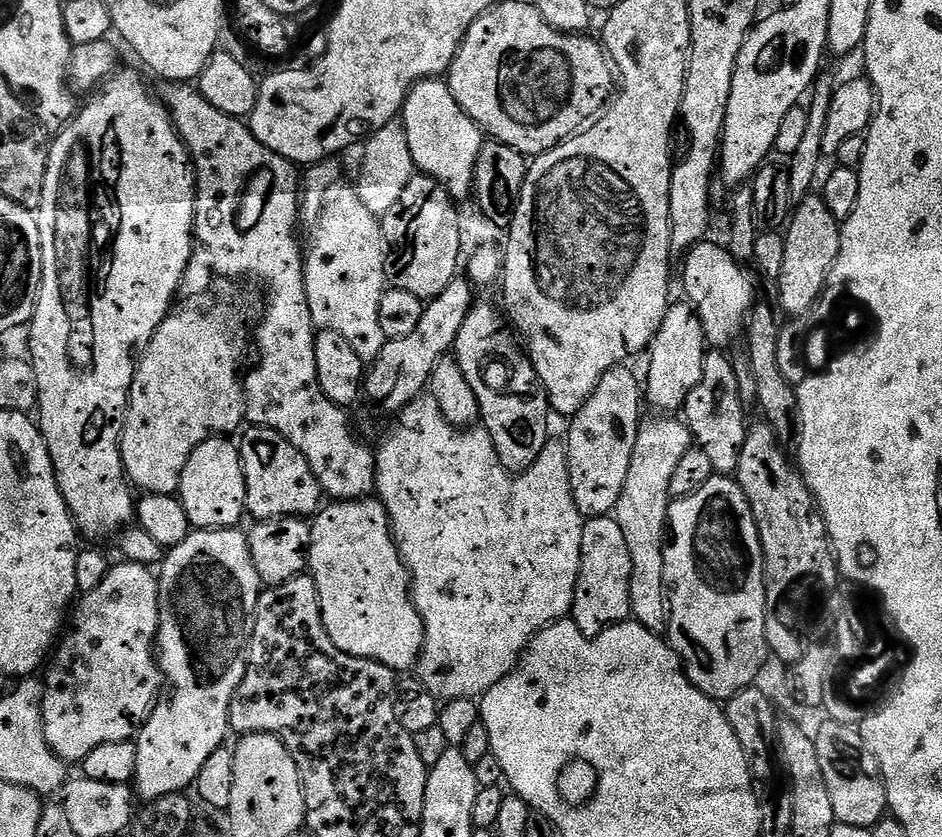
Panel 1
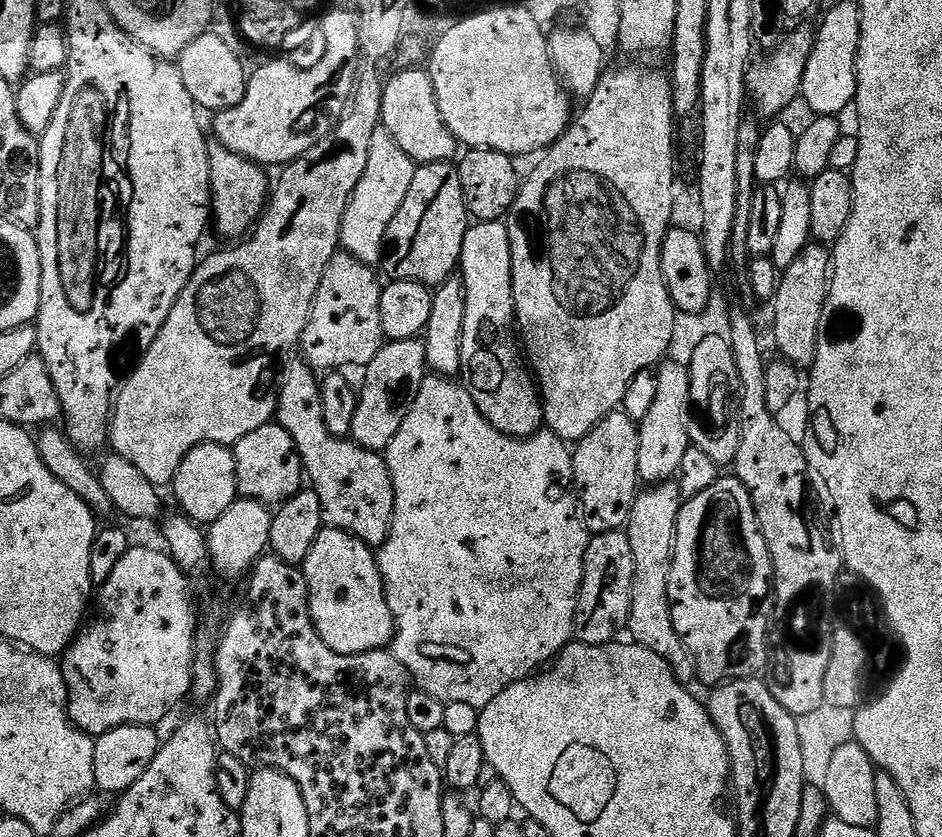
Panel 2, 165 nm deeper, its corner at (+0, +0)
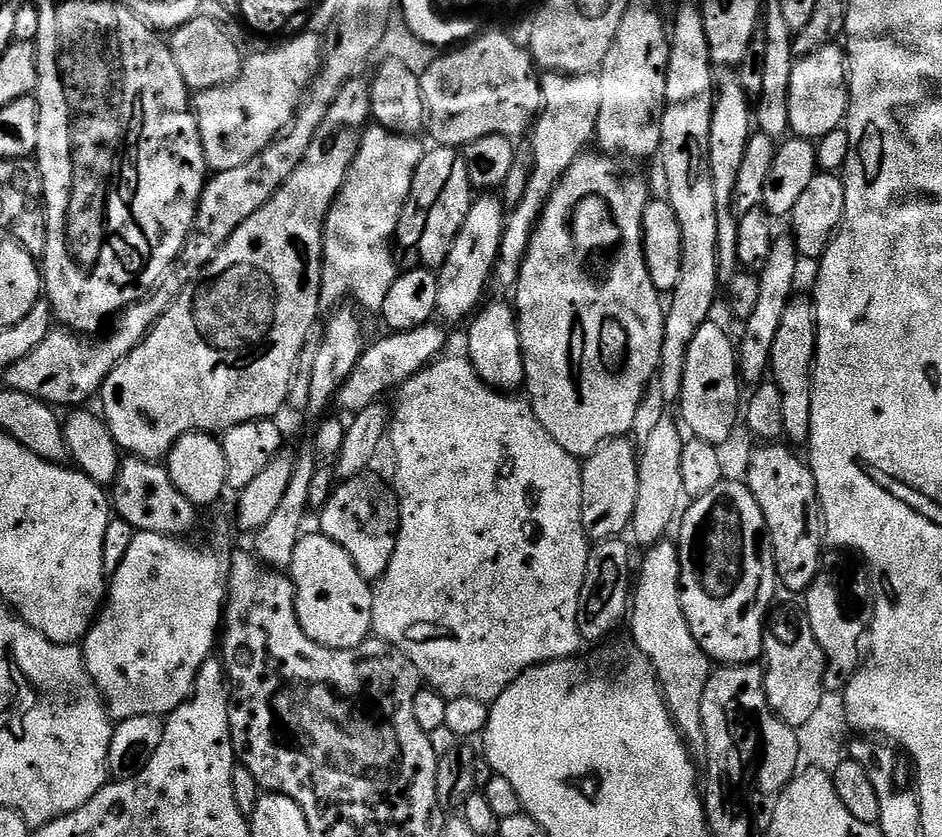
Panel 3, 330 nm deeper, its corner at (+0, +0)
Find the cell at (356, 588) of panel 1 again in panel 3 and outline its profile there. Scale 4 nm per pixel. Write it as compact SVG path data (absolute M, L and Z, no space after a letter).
M323 534L316 536L301 535L298 546L294 546L294 558L290 575L296 585L296 613L302 630L314 642L327 648L359 648L372 632L372 611L374 610L373 585L362 574L358 574L358 566L354 566L354 558Z

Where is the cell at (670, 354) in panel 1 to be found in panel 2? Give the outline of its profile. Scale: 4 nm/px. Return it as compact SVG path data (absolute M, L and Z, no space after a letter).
M664 362L655 373L657 393L651 403L650 412L638 424L640 449L638 450L638 470L645 485L655 486L671 481L679 473L682 458L690 446L688 426L693 415L692 377L689 369L682 365Z

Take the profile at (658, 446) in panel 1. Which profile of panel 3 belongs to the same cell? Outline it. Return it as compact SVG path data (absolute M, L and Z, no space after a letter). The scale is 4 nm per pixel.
M665 538L659 544L647 549L644 561L639 561L638 575L634 580L634 591L630 596L630 624L632 620L631 643L646 654L656 672L656 682L664 694L668 713L680 735L693 749L704 747L702 726L702 694L706 694L706 682L714 671L713 661L698 646L680 601L680 550L671 539Z

